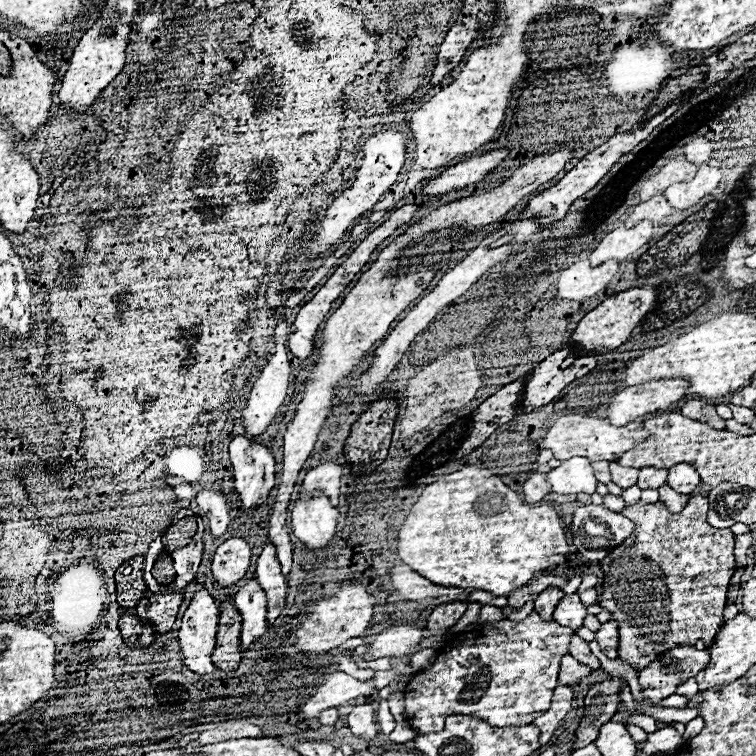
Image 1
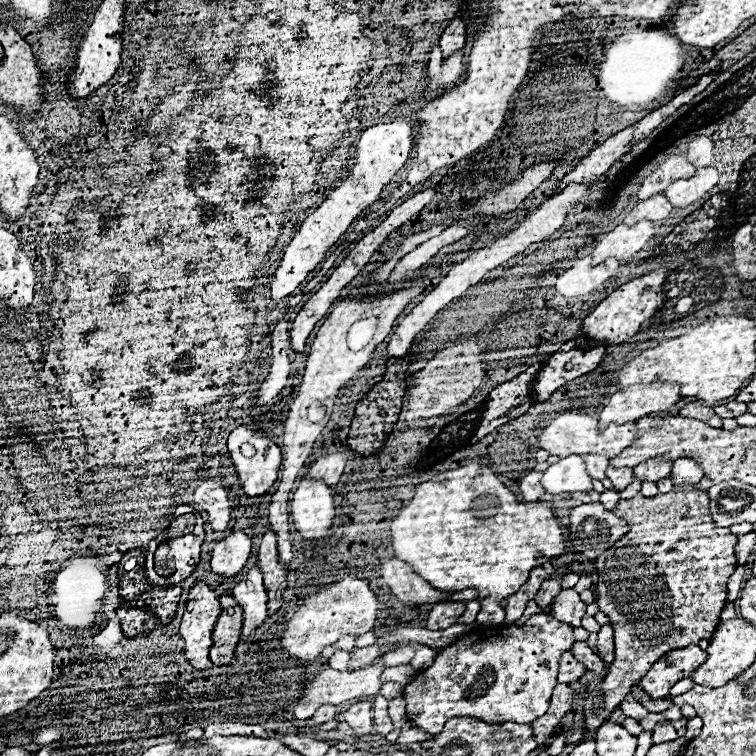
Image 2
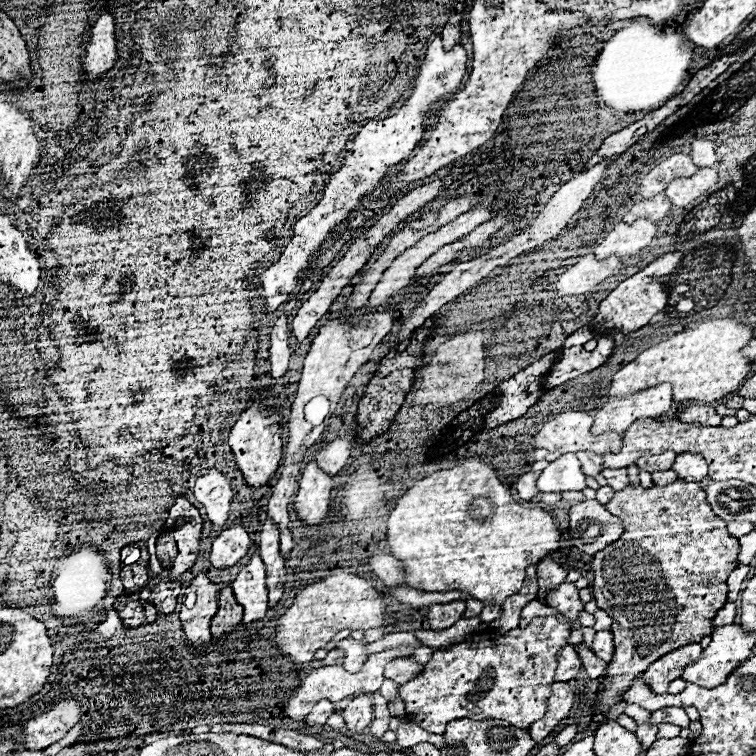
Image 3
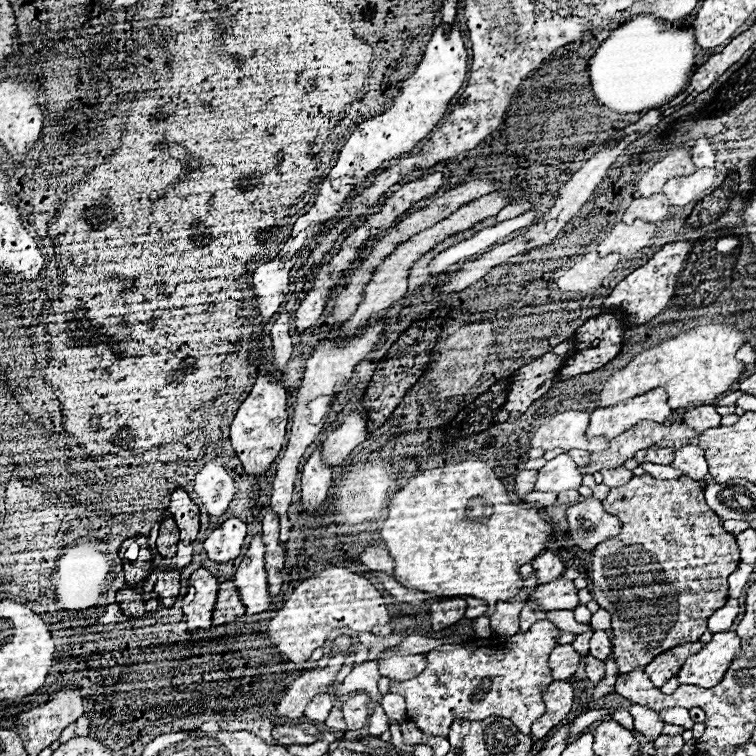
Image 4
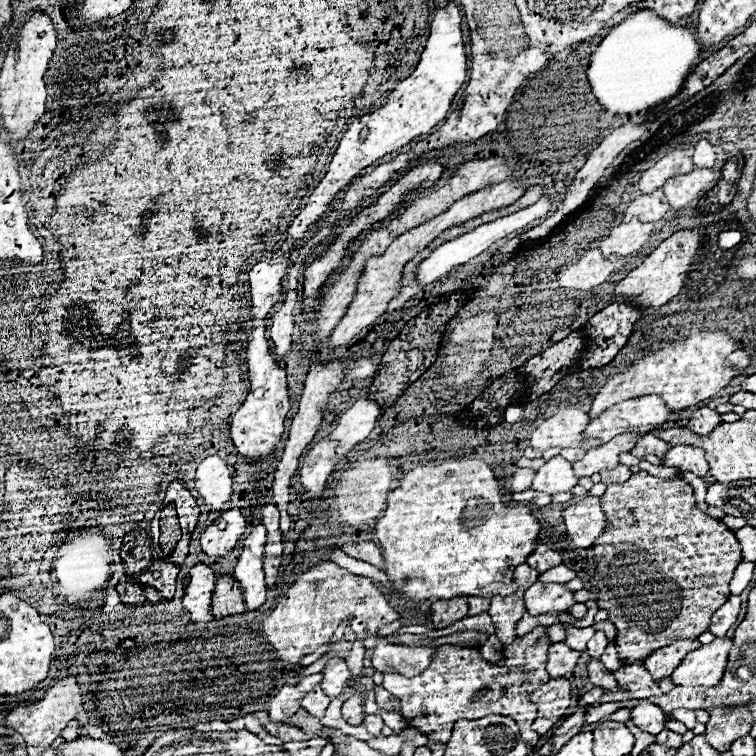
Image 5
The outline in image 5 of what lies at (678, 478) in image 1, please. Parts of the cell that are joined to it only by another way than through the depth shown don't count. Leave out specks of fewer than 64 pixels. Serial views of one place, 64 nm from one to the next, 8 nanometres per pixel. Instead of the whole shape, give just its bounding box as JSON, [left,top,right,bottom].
[662,446,708,476]

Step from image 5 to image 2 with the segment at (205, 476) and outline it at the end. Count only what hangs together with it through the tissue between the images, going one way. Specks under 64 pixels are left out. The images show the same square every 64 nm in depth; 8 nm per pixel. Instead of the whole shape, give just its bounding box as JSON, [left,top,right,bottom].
[194,482,232,530]

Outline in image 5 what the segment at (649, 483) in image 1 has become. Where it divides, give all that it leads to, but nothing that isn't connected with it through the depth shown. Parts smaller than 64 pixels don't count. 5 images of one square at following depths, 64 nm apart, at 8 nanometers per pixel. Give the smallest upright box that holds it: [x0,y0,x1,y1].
[632,432,670,458]

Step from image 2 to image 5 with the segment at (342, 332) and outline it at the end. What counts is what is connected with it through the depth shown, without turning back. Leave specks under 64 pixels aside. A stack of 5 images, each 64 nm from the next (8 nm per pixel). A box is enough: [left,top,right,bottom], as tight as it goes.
[272,360,346,532]

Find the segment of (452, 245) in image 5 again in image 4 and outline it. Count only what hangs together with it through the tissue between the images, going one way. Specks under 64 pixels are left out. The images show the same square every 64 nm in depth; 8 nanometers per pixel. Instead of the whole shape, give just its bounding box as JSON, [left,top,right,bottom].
[428,210,540,276]

